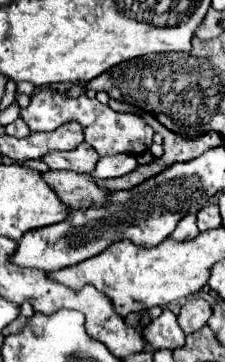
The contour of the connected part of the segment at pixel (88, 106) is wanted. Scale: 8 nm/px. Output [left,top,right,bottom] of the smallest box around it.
[35,90,153,156]

